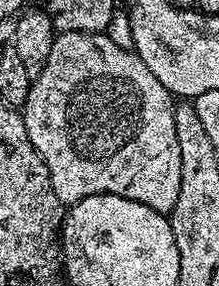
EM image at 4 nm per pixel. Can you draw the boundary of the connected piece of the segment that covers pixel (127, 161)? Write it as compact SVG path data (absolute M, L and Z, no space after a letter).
M65 30L55 33L52 50L48 54L41 72L30 83L28 100L20 107L24 128L28 128L30 146L36 148L36 152L48 168L52 192L56 192L56 196L61 200L63 206L69 208L75 202L84 200L88 196L115 194L116 196L124 196L128 200L136 200L140 204L148 204L148 208L169 215L171 208L174 207L180 196L180 144L176 140L176 120L174 119L176 102L168 92L168 88L164 88L164 84L160 84L160 80L156 80L156 76L152 76L152 72L148 72L144 60L140 60L140 56L135 54L133 49L126 47L125 50L120 43L113 42L109 38L110 36L106 32L89 34L88 32L68 32Z

